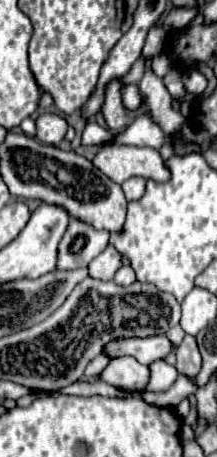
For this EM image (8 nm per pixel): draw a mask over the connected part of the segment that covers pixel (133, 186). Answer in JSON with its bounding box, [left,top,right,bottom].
[121,178,147,202]

